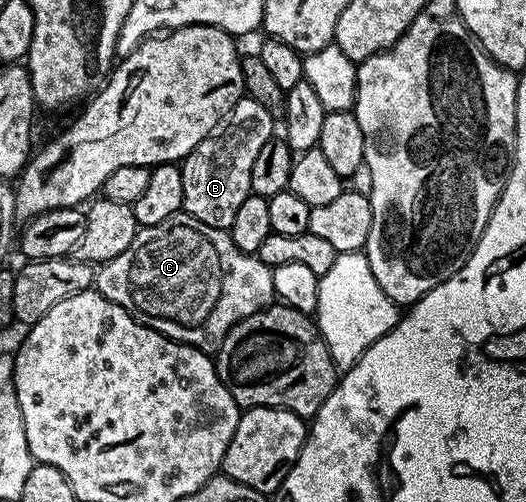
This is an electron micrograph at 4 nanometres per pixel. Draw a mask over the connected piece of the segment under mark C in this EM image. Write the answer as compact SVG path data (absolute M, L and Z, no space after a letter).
M183 212L171 214L169 218L153 226L140 226L136 231L134 240L130 240L130 248L126 248L126 252L122 252L122 256L114 256L114 260L103 263L95 271L94 286L102 296L106 296L106 300L110 300L114 304L126 308L128 315L135 318L142 325L148 326L151 330L156 330L160 334L165 334L165 336L172 338L175 342L185 342L186 345L195 346L196 349L205 352L219 350L222 340L230 332L230 328L234 328L234 324L246 320L246 316L254 316L254 312L263 310L274 298L274 280L272 279L271 266L267 266L255 254L244 254L241 252L234 244L229 231L210 228L210 224L202 224L202 220L194 220L194 216Z

